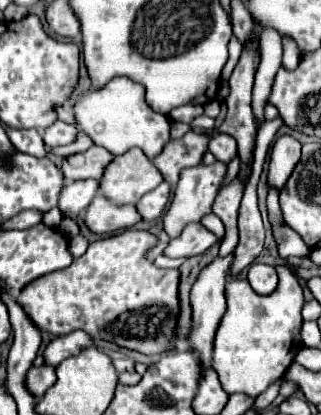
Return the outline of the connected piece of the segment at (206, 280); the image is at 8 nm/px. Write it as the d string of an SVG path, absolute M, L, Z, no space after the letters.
M234 253L226 255L226 257L216 257L212 263L208 263L196 283L192 285L192 291L190 291L190 303L192 303L192 331L188 335L190 339L190 349L194 353L198 353L198 357L202 359L202 363L206 359L212 357L212 343L214 343L214 333L216 333L216 327L218 327L218 321L222 319L224 311L226 311L226 297L224 297L224 285L230 277L230 267L232 267L232 261L234 261Z

